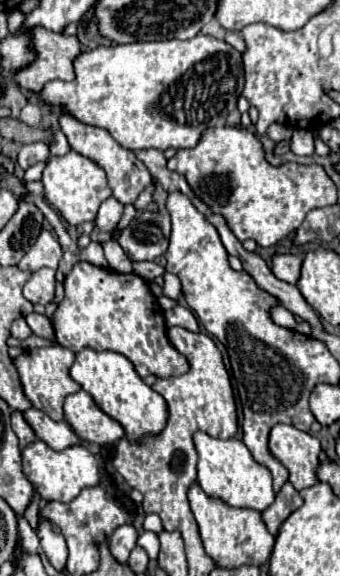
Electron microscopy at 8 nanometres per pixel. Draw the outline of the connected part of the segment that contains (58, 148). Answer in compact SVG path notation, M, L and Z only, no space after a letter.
M60 129L53 131L52 136L54 141L50 146L50 156L63 156L71 150L66 136Z

